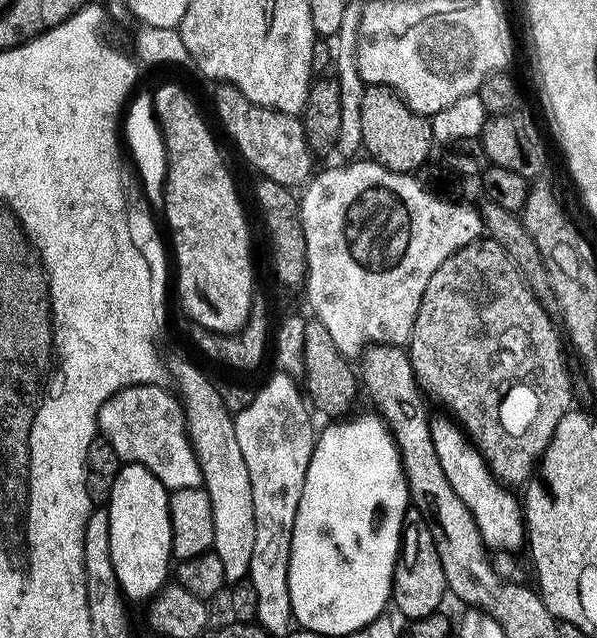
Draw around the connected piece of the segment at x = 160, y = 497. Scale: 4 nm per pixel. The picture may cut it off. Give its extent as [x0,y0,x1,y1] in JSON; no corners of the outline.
[106,463,175,604]

